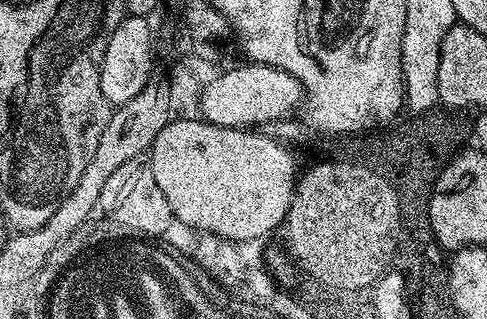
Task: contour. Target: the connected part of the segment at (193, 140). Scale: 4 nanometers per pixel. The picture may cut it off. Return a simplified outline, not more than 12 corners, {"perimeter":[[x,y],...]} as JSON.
{"perimeter":[[172,118],[149,152],[172,216],[244,245],[287,218],[294,153]]}

